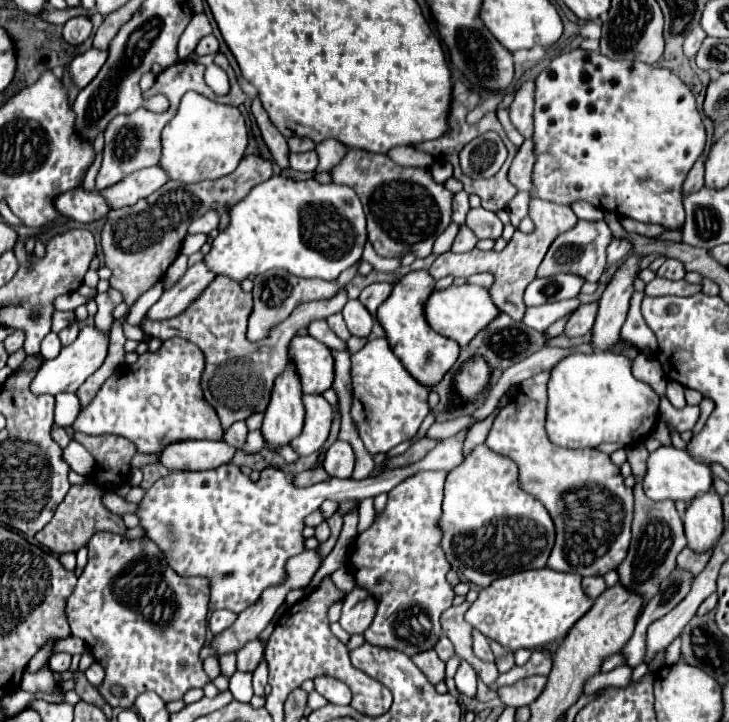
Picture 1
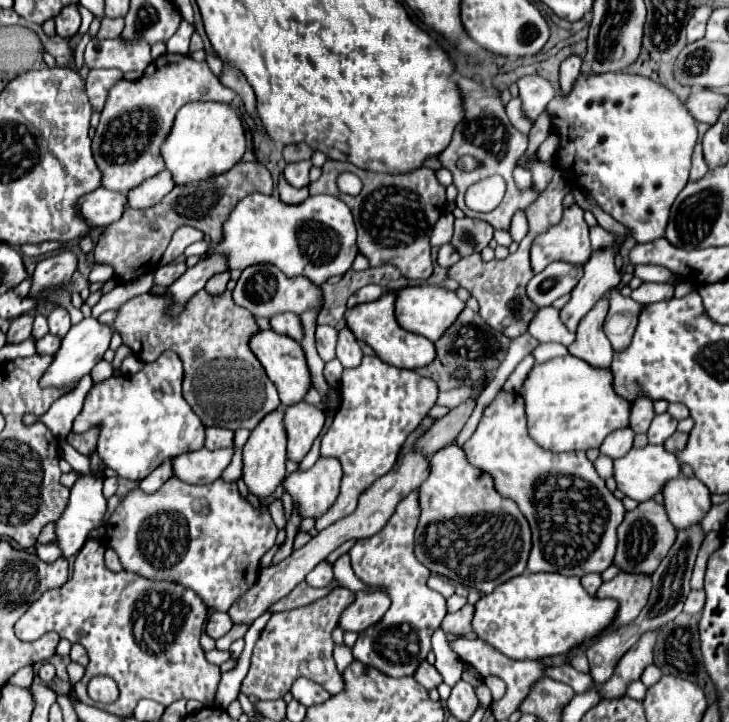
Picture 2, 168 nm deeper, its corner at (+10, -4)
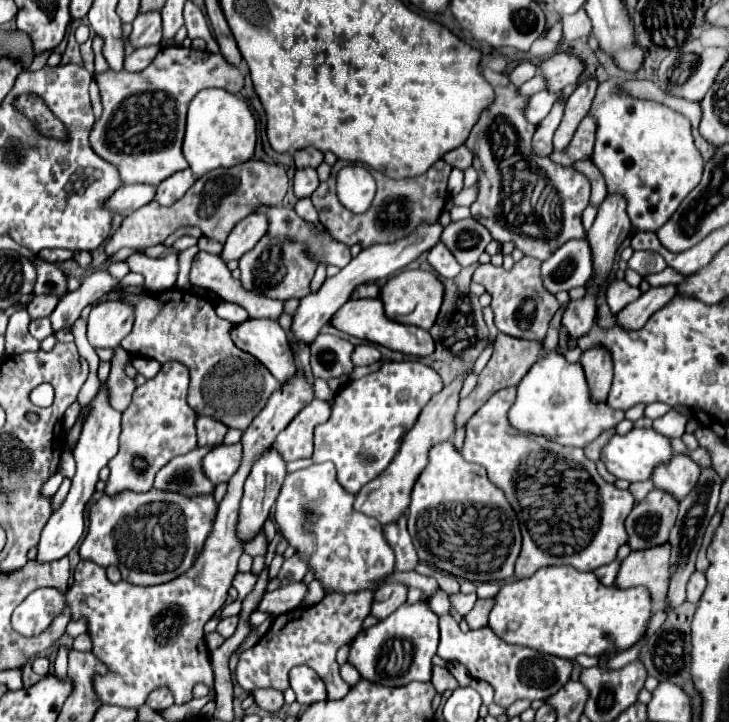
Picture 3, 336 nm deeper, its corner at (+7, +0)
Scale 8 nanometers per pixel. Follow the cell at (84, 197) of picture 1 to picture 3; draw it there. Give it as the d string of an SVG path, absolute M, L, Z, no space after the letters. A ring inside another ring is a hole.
M126 184L118 188L116 194L108 200L108 208L114 210L114 214L128 216L134 210L150 204L156 196L156 186L150 184Z

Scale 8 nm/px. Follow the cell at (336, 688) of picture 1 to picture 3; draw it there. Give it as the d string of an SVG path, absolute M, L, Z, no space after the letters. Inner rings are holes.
M294 666L288 674L290 688L296 692L296 700L300 704L314 704L326 700L326 688L320 676L310 666Z

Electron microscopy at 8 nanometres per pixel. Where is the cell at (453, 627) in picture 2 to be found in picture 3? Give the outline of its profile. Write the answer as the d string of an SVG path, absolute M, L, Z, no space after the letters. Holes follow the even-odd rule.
M486 598L486 600L478 600L474 604L474 608L466 614L466 620L470 624L470 628L482 628L488 624L488 614L494 608L494 598Z

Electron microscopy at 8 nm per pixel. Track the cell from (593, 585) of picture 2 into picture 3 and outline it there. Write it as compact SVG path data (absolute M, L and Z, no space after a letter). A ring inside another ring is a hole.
M614 560L614 562L610 562L610 564L602 566L602 568L598 568L594 574L598 576L598 580L600 580L604 586L614 586L618 568L620 568L620 560Z

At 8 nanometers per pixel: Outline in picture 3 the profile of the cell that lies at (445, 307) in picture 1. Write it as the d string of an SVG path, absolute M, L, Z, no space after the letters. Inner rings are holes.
M402 270L400 274L388 278L388 282L380 288L378 298L382 300L384 312L390 320L430 330L440 312L440 300L444 298L444 292L442 292L442 282L432 272Z

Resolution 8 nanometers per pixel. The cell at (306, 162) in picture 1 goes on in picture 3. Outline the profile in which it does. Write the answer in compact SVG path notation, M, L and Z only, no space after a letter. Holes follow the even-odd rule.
M304 168L304 170L296 170L294 176L294 194L296 198L310 198L314 194L314 190L318 188L320 180L314 168Z

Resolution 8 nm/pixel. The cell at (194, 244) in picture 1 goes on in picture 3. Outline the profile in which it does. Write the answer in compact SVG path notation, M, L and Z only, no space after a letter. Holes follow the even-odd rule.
M202 236L202 238L198 240L198 248L204 250L204 252L210 252L210 254L220 254L224 246L222 246L220 242L216 242L216 240L210 240L210 238Z

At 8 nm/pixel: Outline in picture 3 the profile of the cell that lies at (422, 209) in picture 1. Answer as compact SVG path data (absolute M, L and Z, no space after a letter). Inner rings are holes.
M338 160L332 166L330 180L318 186L318 190L312 194L312 204L318 210L320 222L324 224L324 228L328 228L330 236L346 246L360 244L362 248L368 248L378 242L400 240L408 236L422 220L436 220L444 210L444 202L448 198L448 176L452 170L452 166L446 164L444 160L438 160L426 174L418 178L404 178L404 180L392 180L392 178L386 178L382 172L372 170L378 184L378 194L374 198L372 208L366 214L352 214L344 210L344 206L336 198L334 174L338 174L338 170L342 170L344 166L346 166L344 160Z

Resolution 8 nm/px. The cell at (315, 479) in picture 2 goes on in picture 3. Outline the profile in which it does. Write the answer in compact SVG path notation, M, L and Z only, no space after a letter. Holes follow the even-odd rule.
M324 462L324 464L312 464L310 468L288 474L276 500L274 522L278 530L288 540L288 544L296 550L296 554L300 554L300 558L308 564L308 570L314 572L314 578L322 584L326 592L336 592L336 594L356 594L360 590L374 592L390 574L396 572L394 550L386 542L380 522L358 514L352 506L354 498L356 494L346 492L338 484L334 464Z

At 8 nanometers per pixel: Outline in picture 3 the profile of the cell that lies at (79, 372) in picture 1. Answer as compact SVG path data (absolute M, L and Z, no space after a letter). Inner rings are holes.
M106 298L92 306L88 316L88 340L94 348L116 348L130 334L134 306L124 298Z

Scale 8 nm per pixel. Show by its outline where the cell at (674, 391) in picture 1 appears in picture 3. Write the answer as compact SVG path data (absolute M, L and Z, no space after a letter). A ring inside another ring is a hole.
M654 402L654 404L648 404L648 406L646 406L646 412L644 412L644 416L648 416L648 418L656 420L656 418L664 416L668 410L670 410L670 406L668 406L668 404L662 404L662 402Z

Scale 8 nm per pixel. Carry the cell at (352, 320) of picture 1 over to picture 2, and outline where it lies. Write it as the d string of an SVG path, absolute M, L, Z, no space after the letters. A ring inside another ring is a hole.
M343 326L337 334L337 358L341 360L341 364L345 368L355 368L361 364L361 358L363 358L363 352L359 348L359 342L355 338L355 334Z

